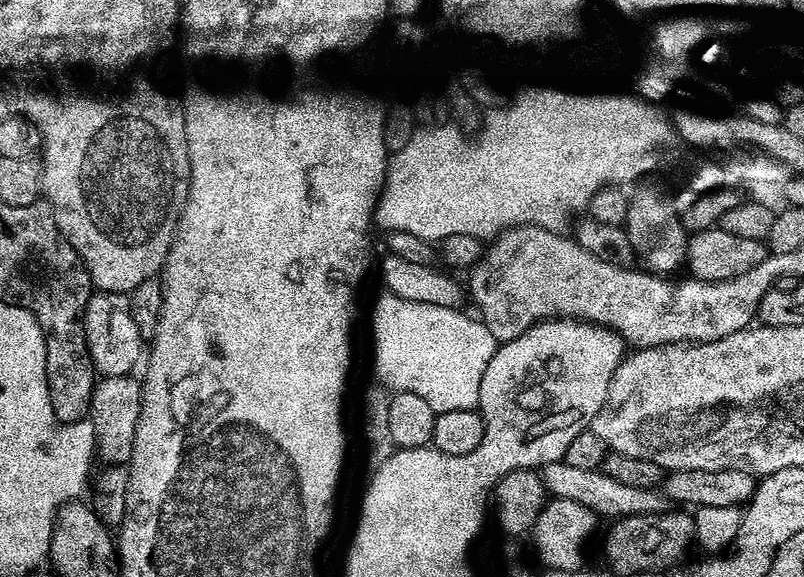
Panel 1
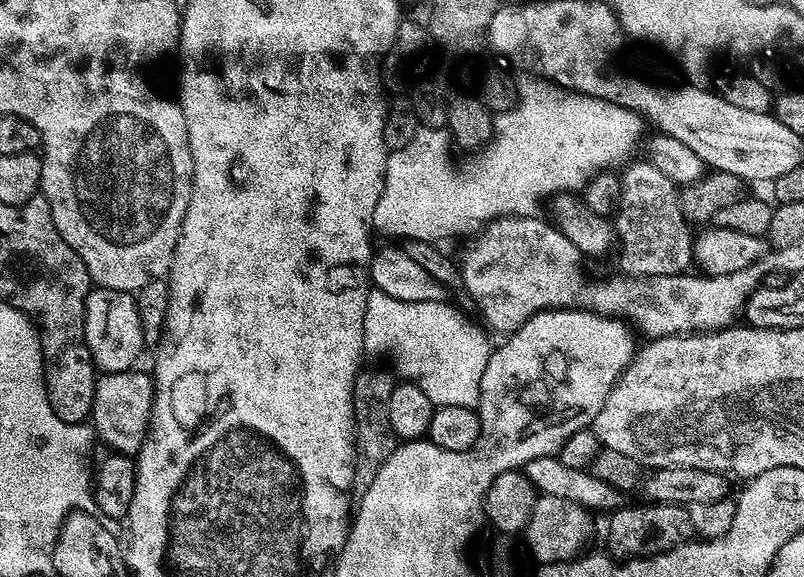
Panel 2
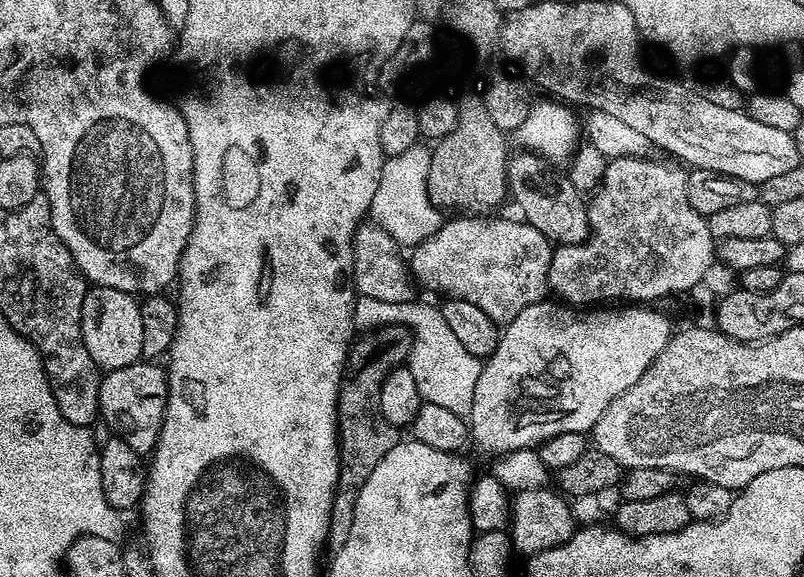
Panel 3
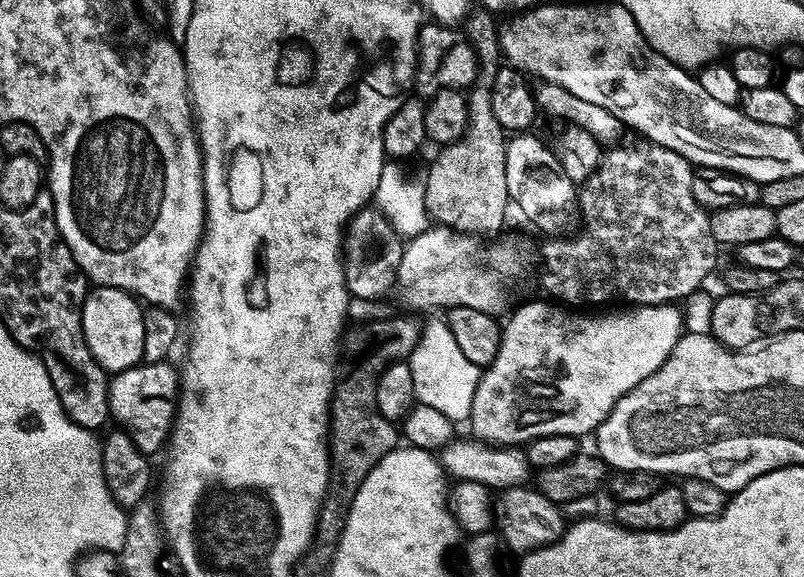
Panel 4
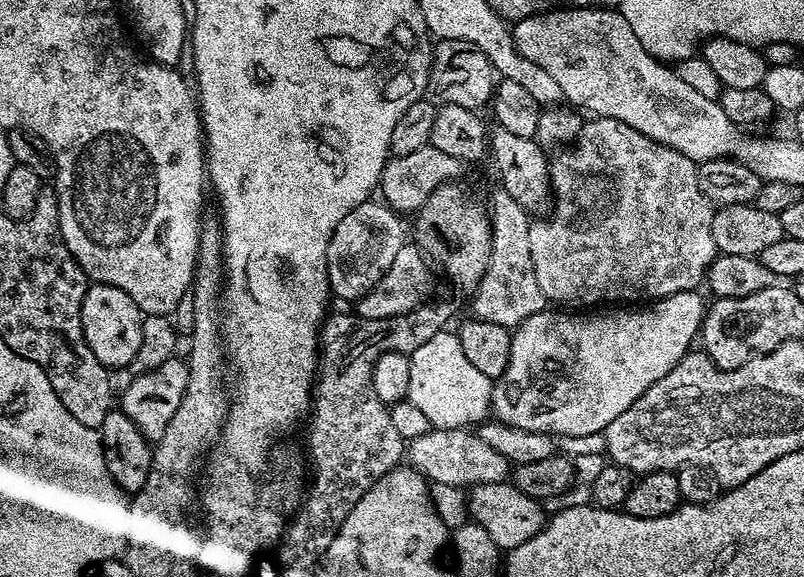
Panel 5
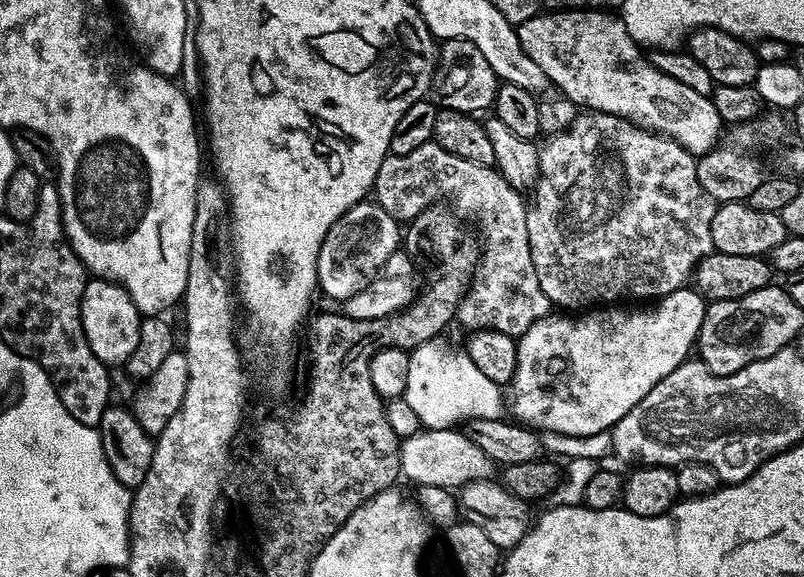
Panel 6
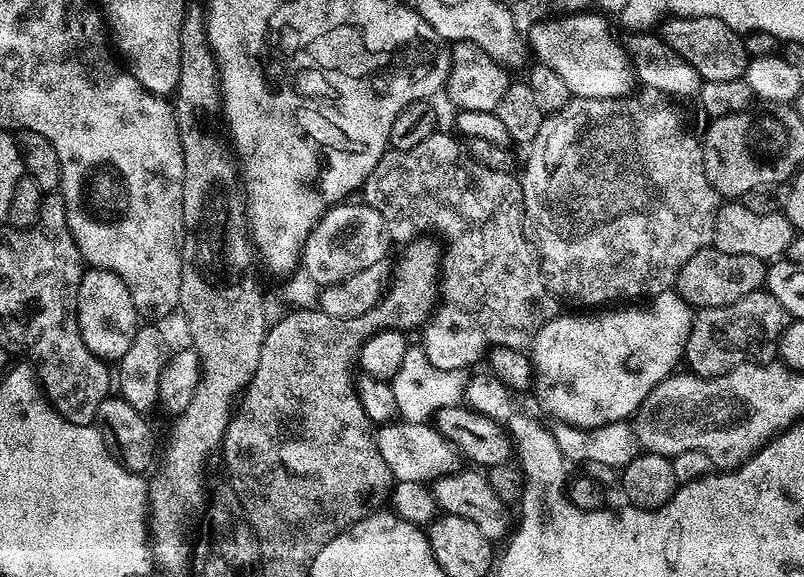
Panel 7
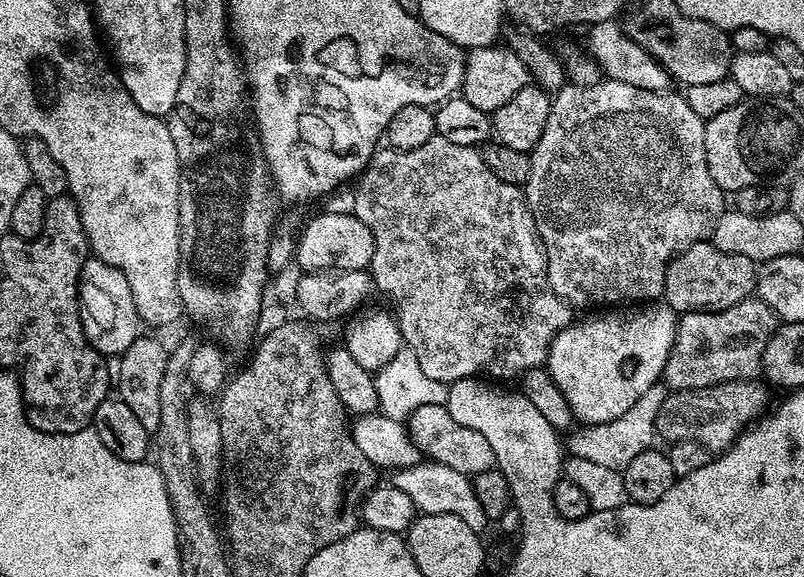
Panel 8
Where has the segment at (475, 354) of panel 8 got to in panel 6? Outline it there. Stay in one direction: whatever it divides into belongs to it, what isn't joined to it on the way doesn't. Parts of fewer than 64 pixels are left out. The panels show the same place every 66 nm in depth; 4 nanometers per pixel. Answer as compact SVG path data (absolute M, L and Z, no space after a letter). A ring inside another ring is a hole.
M429 142L418 146L418 150L410 150L410 154L388 155L378 166L378 178L374 189L374 200L398 222L413 220L426 209L439 205L440 200L449 200L453 204L457 217L476 224L480 236L484 239L484 252L479 253L474 271L470 276L467 291L456 305L455 319L467 330L494 330L519 338L523 332L530 330L534 322L549 315L550 305L546 294L542 294L542 286L538 286L538 274L534 274L534 262L530 258L530 238L526 230L526 214L528 204L522 197L521 189L503 176L495 167L478 166L478 162L466 162L466 158L458 158L441 144Z

